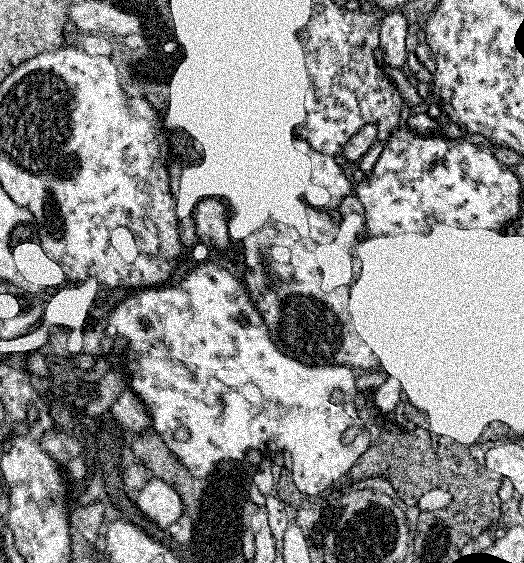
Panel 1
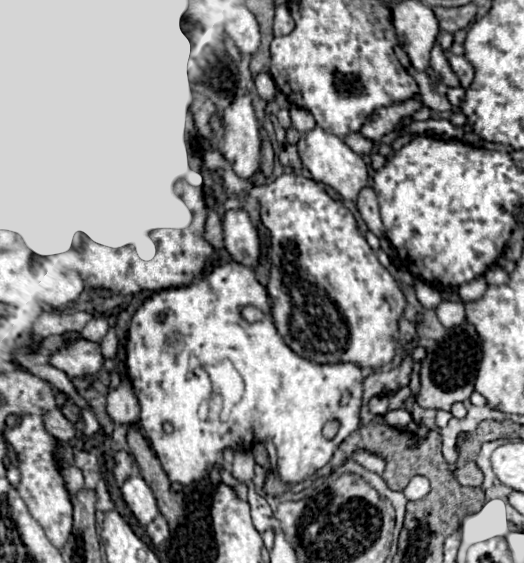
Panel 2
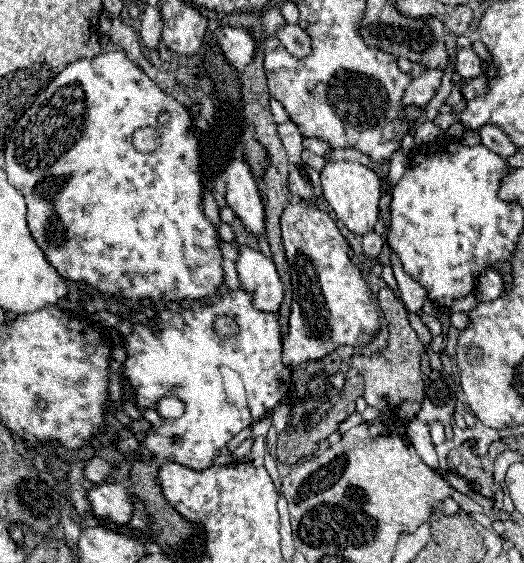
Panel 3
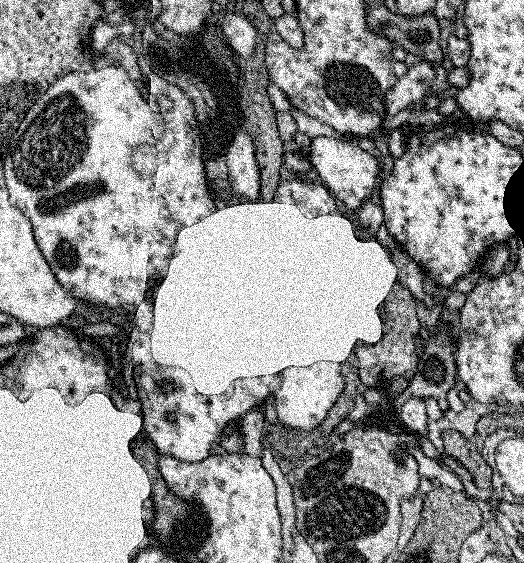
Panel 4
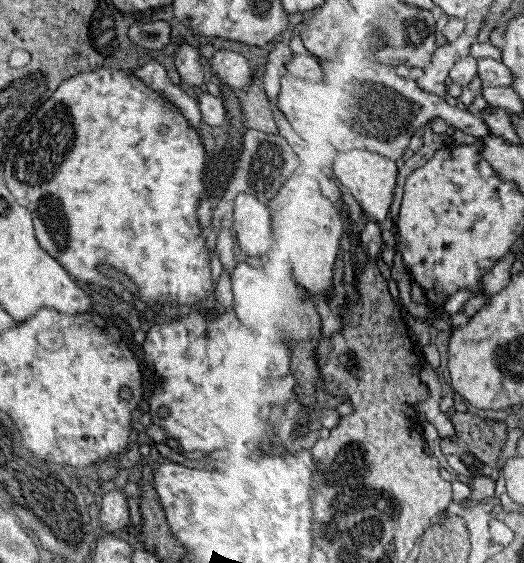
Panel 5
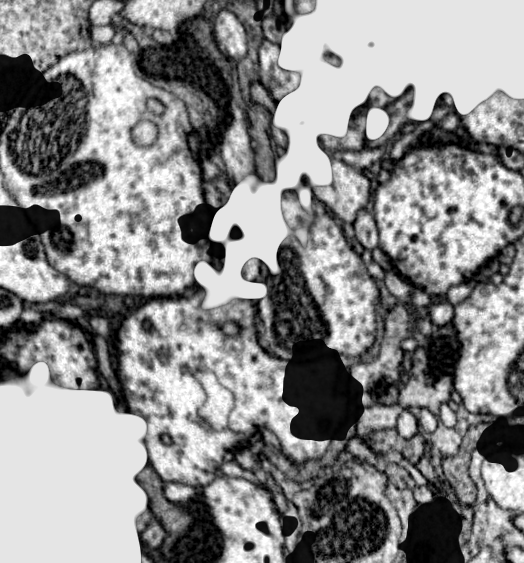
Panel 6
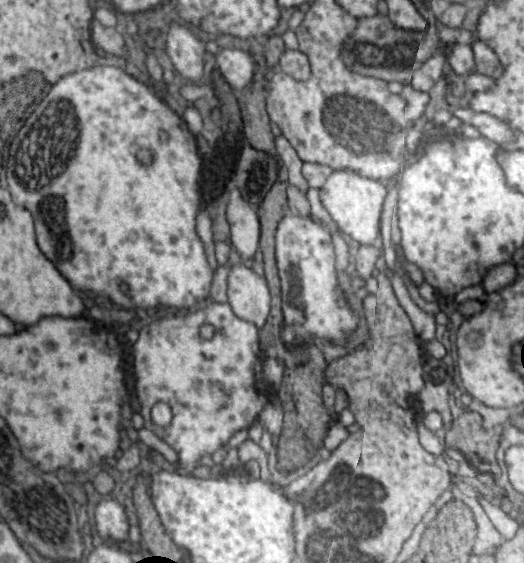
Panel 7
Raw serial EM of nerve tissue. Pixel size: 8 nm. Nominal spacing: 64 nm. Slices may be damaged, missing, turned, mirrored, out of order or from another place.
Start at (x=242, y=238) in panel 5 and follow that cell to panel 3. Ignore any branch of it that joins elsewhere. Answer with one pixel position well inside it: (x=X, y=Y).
(x=245, y=199)

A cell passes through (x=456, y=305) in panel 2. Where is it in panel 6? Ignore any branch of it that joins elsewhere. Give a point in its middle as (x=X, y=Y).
(x=440, y=313)

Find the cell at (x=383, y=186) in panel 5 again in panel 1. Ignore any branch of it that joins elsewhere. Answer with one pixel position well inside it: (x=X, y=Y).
(x=315, y=175)

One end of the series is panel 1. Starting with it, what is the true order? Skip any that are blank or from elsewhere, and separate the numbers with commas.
1, 2, 6, 4, 3, 7, 5

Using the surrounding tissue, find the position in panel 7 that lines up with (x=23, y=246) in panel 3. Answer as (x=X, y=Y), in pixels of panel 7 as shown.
(x=33, y=262)

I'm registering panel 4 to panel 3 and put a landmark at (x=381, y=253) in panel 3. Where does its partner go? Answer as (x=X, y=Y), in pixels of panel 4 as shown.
(x=381, y=232)

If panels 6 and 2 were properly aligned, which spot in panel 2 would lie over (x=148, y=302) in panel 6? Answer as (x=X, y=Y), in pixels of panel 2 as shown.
(x=158, y=294)

